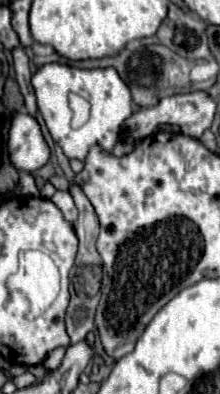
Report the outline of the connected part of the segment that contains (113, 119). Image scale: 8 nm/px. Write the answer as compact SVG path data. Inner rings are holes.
M45 64L45 66L37 68L35 74L31 76L31 86L35 90L37 106L47 124L47 130L53 136L53 140L63 148L67 158L85 160L85 156L93 144L101 144L107 152L111 152L115 142L119 140L121 124L133 112L131 110L131 104L133 104L131 92L129 92L127 84L119 78L115 68L81 70L81 68L73 68L67 64ZM69 92L75 92L91 102L91 118L87 124L83 124L79 128L71 126L73 112L71 112L69 100L67 100Z

